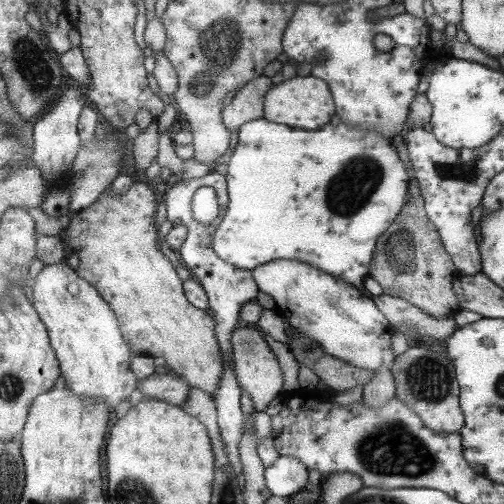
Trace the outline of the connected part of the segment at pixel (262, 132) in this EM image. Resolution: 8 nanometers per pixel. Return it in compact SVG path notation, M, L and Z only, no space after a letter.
M264 118L244 124L238 138L228 165L230 204L212 237L218 257L242 270L254 270L280 259L297 260L352 283L372 299L364 282L370 276L379 237L403 212L410 180L404 162L388 139L376 131L346 124L328 124L322 130L294 130Z

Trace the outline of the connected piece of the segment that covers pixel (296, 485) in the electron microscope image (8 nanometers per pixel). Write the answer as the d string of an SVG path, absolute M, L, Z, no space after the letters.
M294 455L280 456L274 465L265 470L264 476L273 496L286 498L310 486L308 472L300 458L294 458Z

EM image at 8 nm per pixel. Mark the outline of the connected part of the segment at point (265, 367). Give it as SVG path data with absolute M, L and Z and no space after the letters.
M236 328L231 337L231 344L235 374L238 376L239 385L242 390L246 390L250 394L255 410L265 411L268 404L276 398L276 394L282 390L282 370L280 370L276 356L268 348L268 344L260 336L260 332L250 330L250 328Z

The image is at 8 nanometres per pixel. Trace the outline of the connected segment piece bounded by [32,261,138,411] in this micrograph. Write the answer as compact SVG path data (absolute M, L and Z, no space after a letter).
M68 261L45 265L45 268L34 279L33 291L35 308L47 324L52 345L59 354L63 367L63 383L68 384L72 392L79 395L90 395L94 399L104 399L110 409L116 411L116 406L130 398L136 390L138 380L131 370L131 361L134 351L125 341L123 328L118 314L113 310L111 303L104 299L96 286L80 276L77 269L72 268Z

